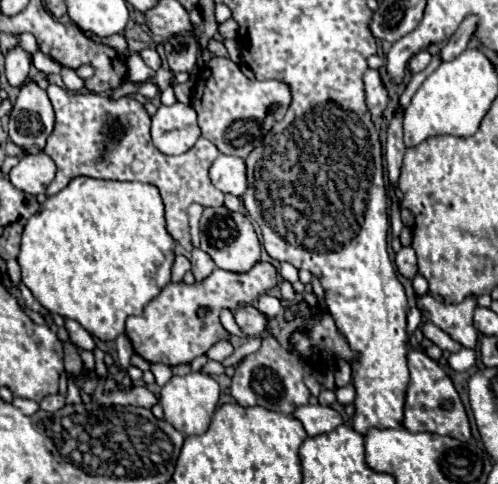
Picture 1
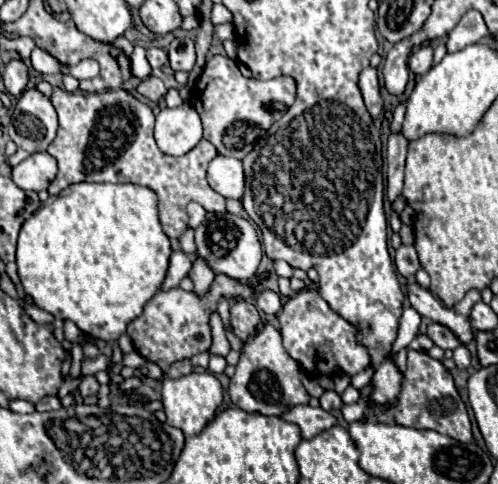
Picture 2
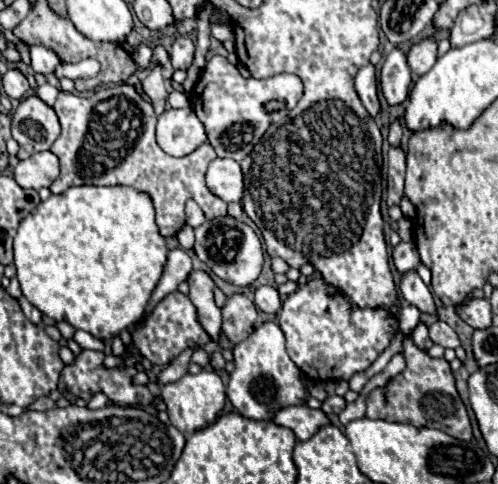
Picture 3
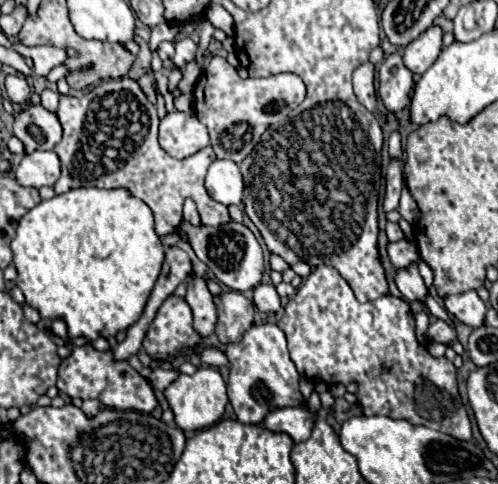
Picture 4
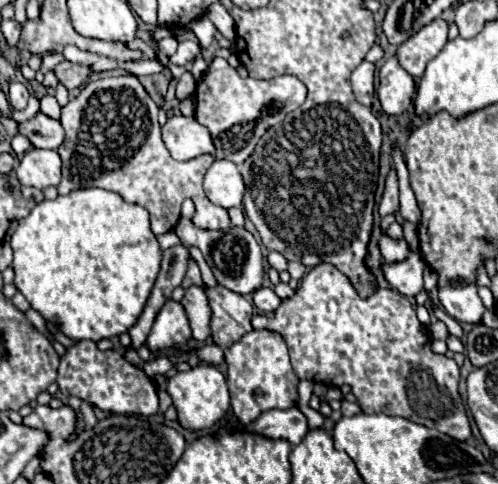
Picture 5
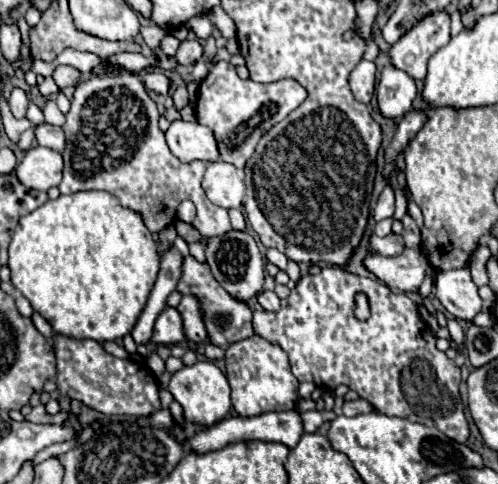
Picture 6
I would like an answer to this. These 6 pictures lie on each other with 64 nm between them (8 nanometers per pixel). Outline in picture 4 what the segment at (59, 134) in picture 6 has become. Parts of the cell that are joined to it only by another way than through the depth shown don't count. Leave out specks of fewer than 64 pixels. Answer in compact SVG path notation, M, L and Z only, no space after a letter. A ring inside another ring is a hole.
M24 104L14 118L14 136L24 144L24 152L52 150L62 138L62 126L54 112L42 104Z

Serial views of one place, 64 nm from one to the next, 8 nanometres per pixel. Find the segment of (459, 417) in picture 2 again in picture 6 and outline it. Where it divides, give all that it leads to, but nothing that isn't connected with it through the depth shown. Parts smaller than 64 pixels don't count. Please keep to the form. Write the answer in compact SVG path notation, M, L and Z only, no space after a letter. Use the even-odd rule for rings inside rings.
M322 266L318 274L304 274L298 280L292 294L282 300L280 312L266 312L260 306L254 306L254 332L274 344L280 344L288 352L292 374L300 382L314 382L326 390L346 384L350 390L358 392L360 398L370 402L380 414L406 418L424 426L436 426L456 442L466 442L470 436L464 404L458 394L460 368L436 348L436 336L422 322L416 304L404 292L392 292L380 282L356 276L336 266ZM358 292L368 296L368 320L358 320L354 316Z

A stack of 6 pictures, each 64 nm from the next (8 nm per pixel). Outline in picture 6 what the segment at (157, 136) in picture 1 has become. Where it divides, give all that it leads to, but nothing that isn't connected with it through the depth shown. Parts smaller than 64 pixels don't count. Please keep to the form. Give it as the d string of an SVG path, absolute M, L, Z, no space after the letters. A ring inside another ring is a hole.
M174 120L166 130L166 142L170 152L180 162L192 160L218 160L218 146L210 128L198 122Z

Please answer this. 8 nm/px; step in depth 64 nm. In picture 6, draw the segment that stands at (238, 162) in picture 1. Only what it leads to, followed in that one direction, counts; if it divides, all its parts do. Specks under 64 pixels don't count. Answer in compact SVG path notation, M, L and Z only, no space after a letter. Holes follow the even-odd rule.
M216 160L204 172L202 188L208 200L222 208L242 208L244 200L244 172L236 166Z

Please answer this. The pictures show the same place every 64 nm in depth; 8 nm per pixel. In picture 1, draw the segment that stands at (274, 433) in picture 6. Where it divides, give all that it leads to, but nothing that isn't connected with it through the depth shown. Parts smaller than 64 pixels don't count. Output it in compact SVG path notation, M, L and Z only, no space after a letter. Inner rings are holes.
M300 406L296 408L296 412L292 414L294 418L298 418L308 436L318 436L318 434L326 434L332 432L334 428L338 428L344 420L342 414L330 406Z

